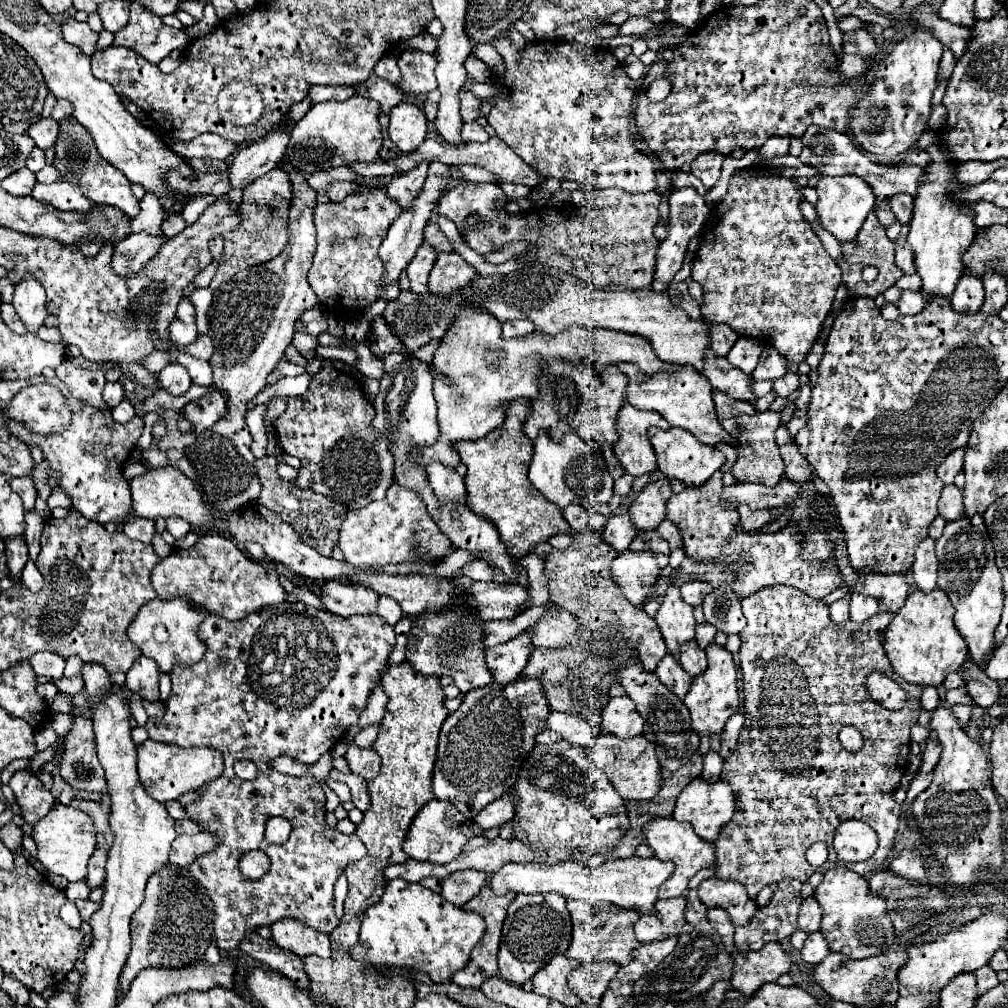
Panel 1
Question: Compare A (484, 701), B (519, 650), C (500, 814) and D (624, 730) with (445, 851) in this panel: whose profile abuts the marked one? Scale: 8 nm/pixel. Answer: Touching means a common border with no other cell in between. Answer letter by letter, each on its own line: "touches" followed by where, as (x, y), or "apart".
A: touches (455, 806)
B: apart
C: touches (477, 825)
D: apart

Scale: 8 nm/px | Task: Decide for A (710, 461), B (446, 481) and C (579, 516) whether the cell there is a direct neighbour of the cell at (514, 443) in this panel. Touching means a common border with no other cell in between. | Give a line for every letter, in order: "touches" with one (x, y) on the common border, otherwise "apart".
A: apart
B: touches (465, 490)
C: touches (566, 520)

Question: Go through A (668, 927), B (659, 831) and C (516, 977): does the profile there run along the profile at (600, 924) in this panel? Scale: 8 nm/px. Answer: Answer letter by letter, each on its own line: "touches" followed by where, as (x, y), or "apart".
A: touches (634, 932)
B: apart
C: touches (571, 925)

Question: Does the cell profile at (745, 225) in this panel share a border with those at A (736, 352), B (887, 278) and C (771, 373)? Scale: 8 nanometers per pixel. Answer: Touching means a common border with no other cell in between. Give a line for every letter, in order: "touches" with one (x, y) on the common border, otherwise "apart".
A: touches (753, 337)
B: touches (840, 271)
C: touches (776, 351)

